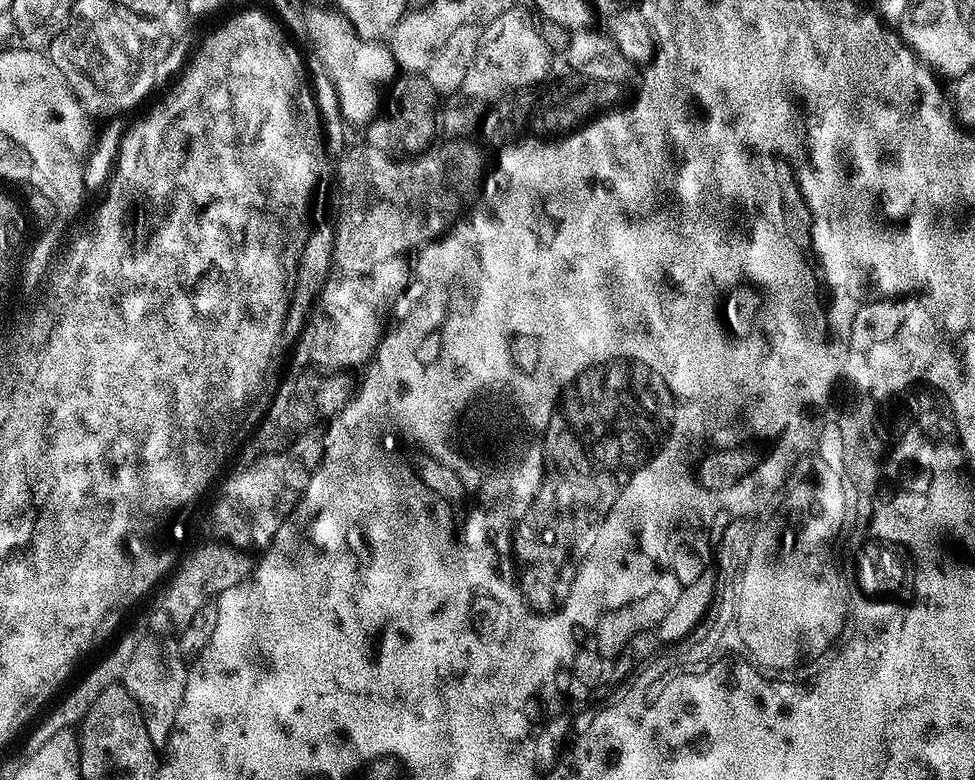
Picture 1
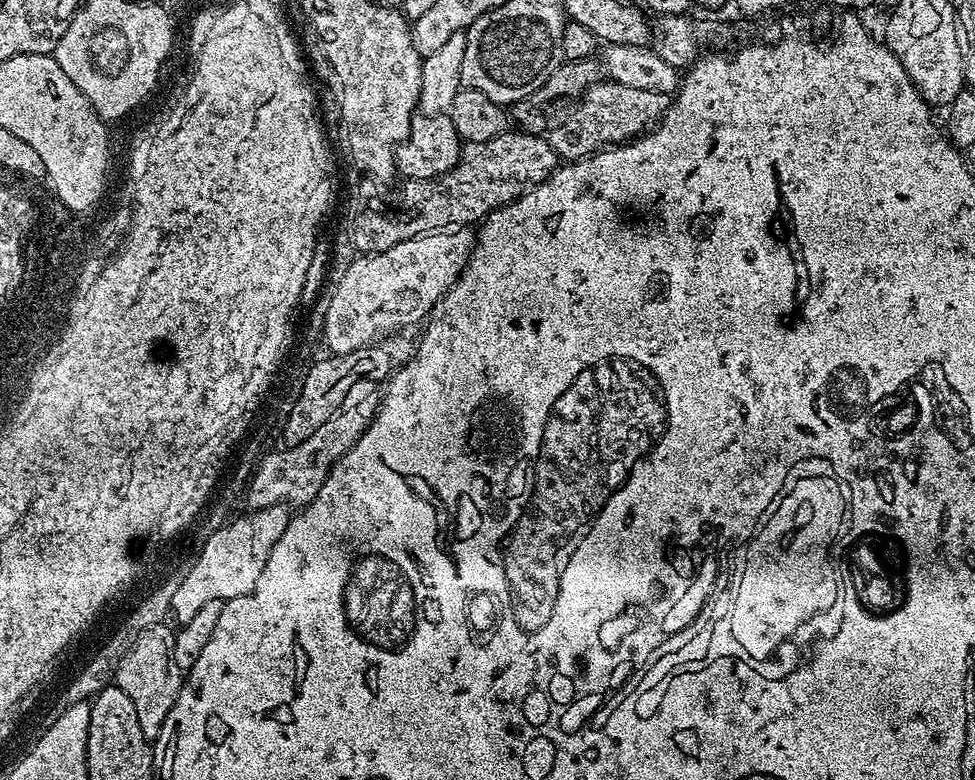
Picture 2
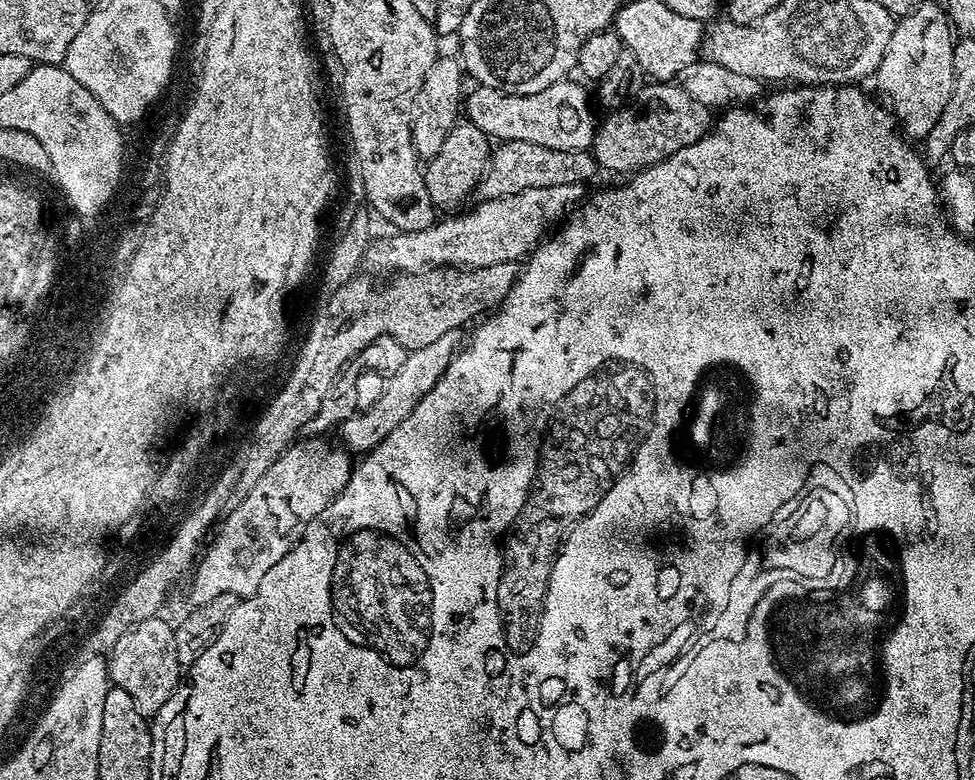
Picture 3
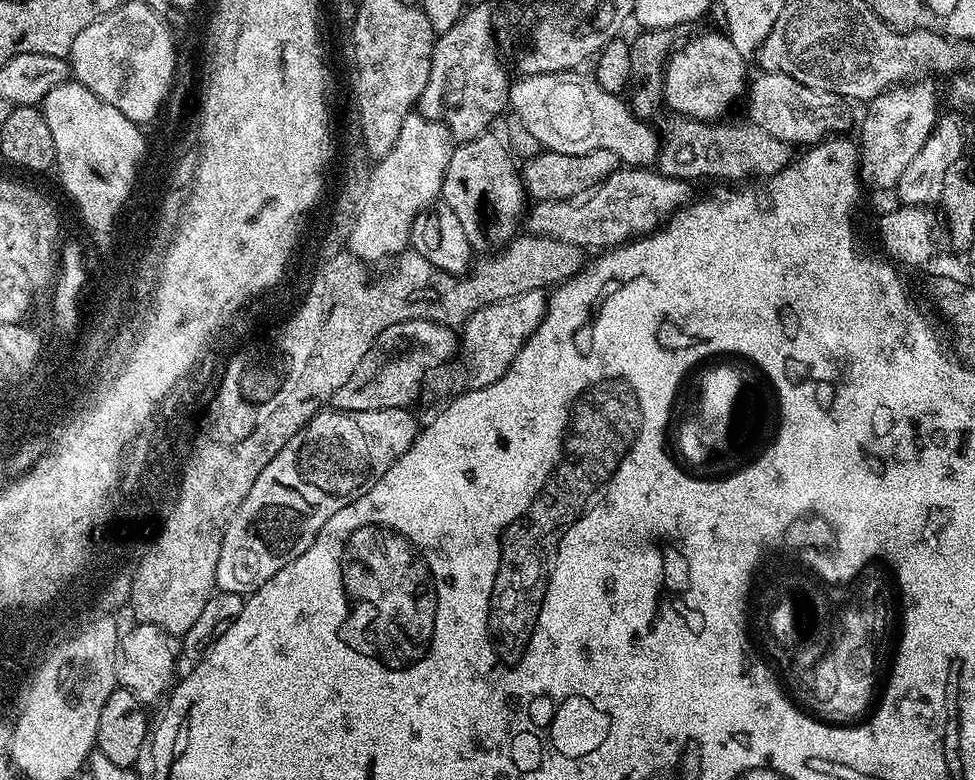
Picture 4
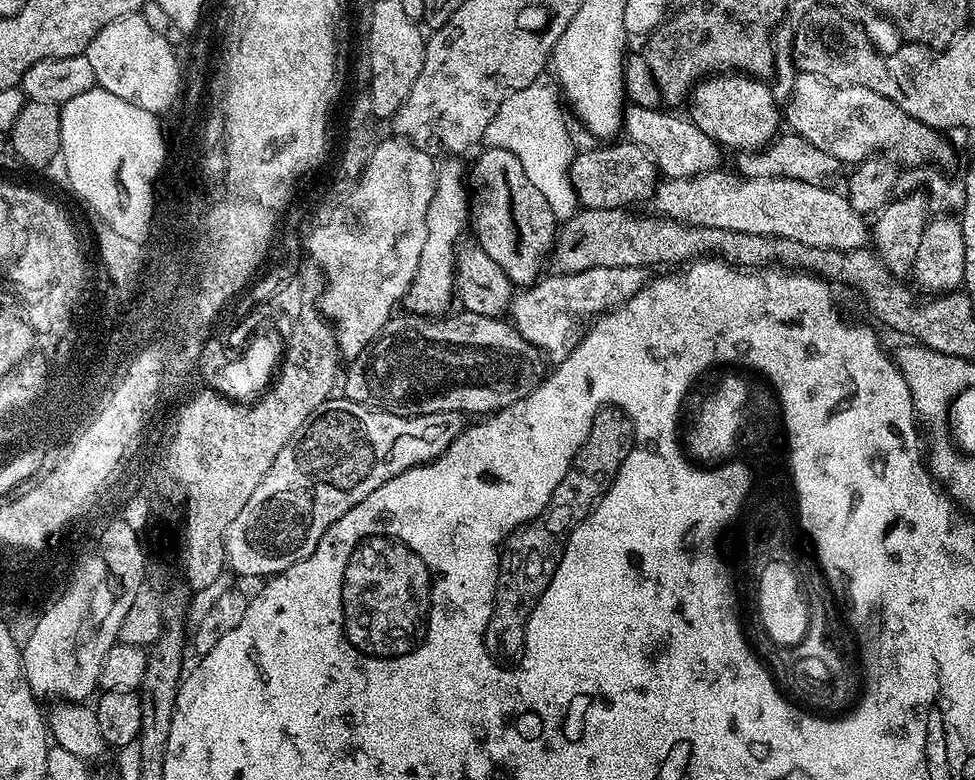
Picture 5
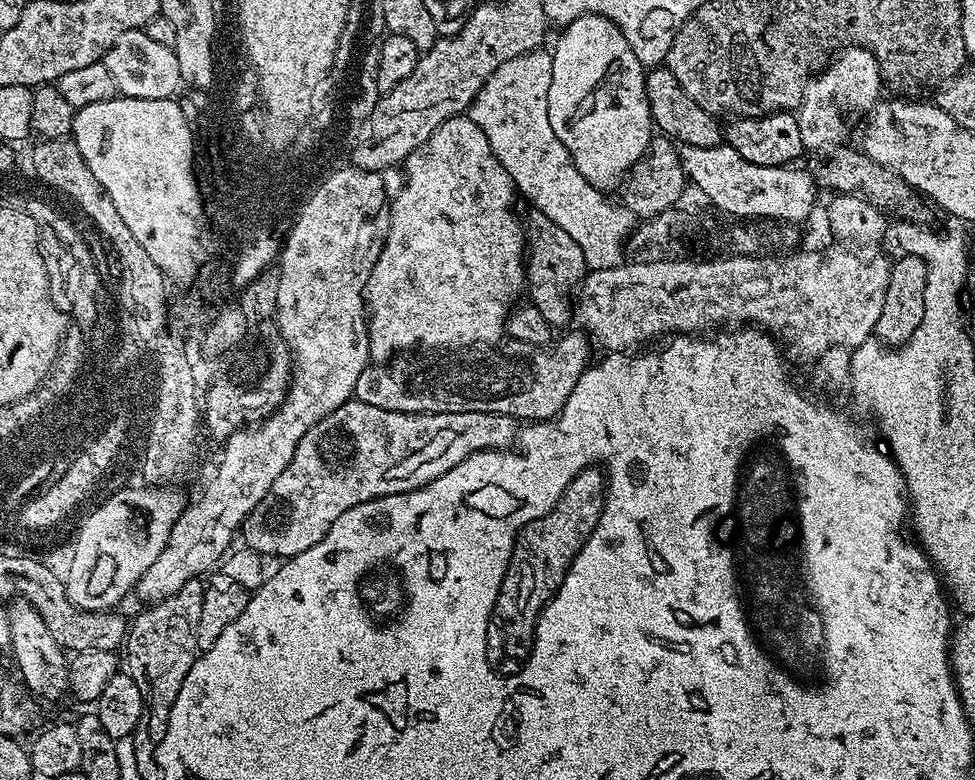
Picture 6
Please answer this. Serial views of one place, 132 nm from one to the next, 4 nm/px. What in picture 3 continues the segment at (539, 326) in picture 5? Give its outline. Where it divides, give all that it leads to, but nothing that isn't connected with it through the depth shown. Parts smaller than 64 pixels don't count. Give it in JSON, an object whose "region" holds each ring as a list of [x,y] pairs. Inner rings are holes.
{"region":[[[459,331],[442,334],[442,338],[430,342],[430,346],[411,349],[405,355],[401,368],[392,373],[390,379],[385,383],[389,384],[385,386],[384,393],[365,412],[357,411],[355,414],[347,416],[343,424],[339,425],[338,433],[340,432],[341,438],[344,439],[343,447],[353,453],[367,454],[377,448],[391,432],[398,430],[398,426],[402,426],[402,422],[406,422],[406,418],[410,418],[410,414],[418,406],[418,402],[422,402],[422,398],[426,398],[426,394],[430,394],[432,387],[450,366],[453,356],[460,351],[462,347],[462,336],[460,340],[460,335]]]}

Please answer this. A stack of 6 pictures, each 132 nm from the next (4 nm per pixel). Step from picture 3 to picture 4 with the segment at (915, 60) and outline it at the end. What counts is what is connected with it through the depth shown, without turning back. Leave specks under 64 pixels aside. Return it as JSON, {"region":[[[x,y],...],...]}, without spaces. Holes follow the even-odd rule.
{"region":[[[928,80],[897,84],[867,101],[868,109],[858,120],[858,175],[867,187],[895,189],[907,164],[922,150],[922,142],[926,142],[938,119],[936,88]]]}

